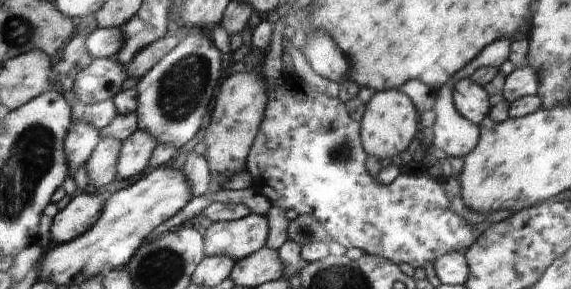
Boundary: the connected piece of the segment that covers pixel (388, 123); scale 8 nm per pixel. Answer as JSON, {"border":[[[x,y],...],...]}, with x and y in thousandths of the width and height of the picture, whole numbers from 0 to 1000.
{"border":[[[702,308],[658,315],[634,408],[634,484],[643,529],[667,557],[674,543],[692,554],[692,536],[713,522],[713,502],[730,460],[730,384],[723,360]]]}

